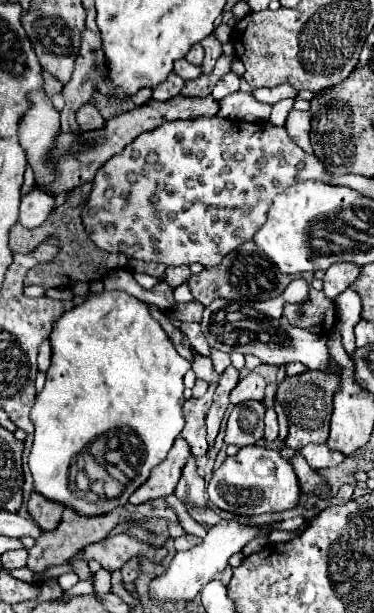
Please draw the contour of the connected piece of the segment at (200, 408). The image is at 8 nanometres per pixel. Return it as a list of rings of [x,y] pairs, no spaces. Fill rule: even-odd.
[[[209,384],[209,390],[203,398],[191,398],[183,404],[183,416],[185,416],[185,428],[181,436],[189,442],[193,456],[205,456],[207,454],[207,428],[205,428],[205,412],[209,412],[213,404],[213,392],[217,384]]]

